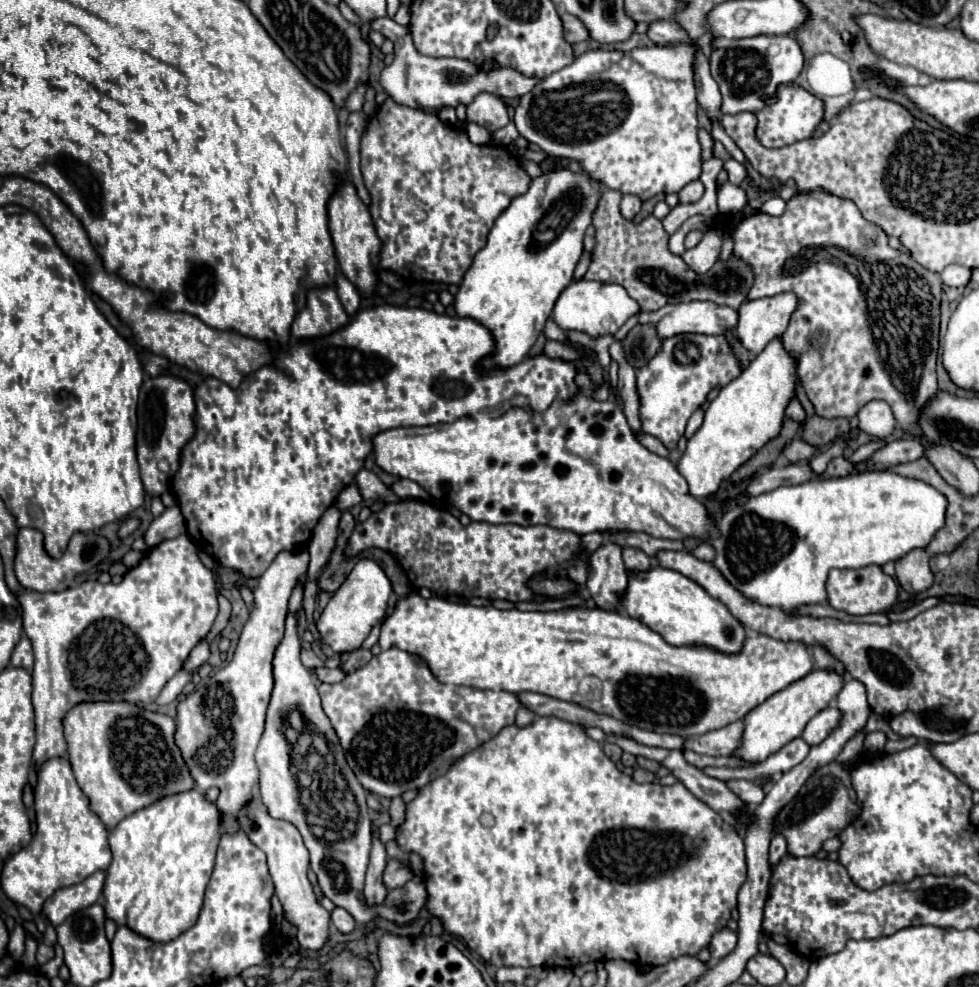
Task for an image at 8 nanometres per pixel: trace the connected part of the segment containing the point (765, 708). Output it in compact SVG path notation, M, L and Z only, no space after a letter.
M814 668L808 676L792 682L788 688L772 694L766 702L756 706L746 718L746 730L742 746L738 748L736 756L744 758L746 762L764 762L772 752L780 750L790 740L802 736L806 724L824 708L828 708L840 694L846 684L846 676L838 674L836 670L818 670Z

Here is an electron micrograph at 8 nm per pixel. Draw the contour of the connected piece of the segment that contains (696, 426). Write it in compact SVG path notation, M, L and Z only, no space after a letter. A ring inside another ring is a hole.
M698 408L694 414L692 414L692 418L688 420L688 426L686 426L686 440L690 440L698 430L700 430L700 426L702 426L702 418L704 418L704 412L702 412L702 408Z

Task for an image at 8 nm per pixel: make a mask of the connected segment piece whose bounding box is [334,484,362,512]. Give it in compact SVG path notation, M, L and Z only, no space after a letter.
M350 484L348 488L344 488L342 492L340 492L340 496L336 498L336 508L338 510L348 510L348 508L352 508L354 504L358 504L362 500L362 496L360 496L360 492L358 492L358 488L354 486L354 484Z

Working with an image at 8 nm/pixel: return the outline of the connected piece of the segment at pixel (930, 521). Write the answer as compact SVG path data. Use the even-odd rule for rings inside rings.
M868 470L862 474L854 474L854 476L844 476L844 478L830 478L830 480L810 480L806 484L798 484L798 486L780 486L772 492L760 494L760 496L752 496L744 506L736 506L730 508L722 518L720 518L720 538L712 542L712 546L716 548L716 558L714 564L716 568L722 572L722 576L734 586L738 588L744 596L756 600L758 604L764 606L778 606L782 610L794 610L802 604L822 604L826 602L826 574L832 568L862 568L868 564L886 564L892 560L900 560L902 556L906 556L908 552L916 550L916 548L926 548L934 536L938 534L940 528L944 528L946 524L946 508L948 508L948 498L938 492L934 486L916 480L916 478L906 478L900 476L892 470Z

